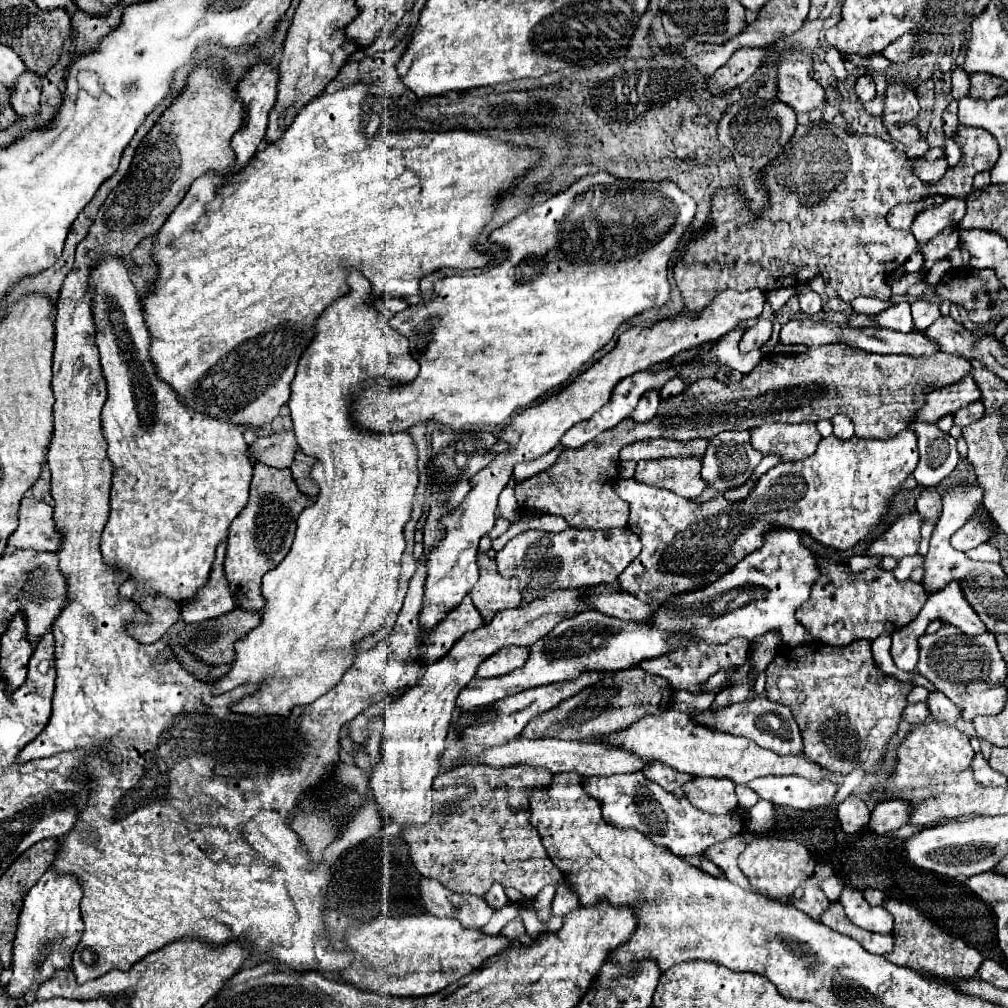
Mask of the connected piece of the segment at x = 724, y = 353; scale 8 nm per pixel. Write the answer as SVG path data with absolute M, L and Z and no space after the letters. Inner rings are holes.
M735 329L727 335L723 335L715 345L699 359L701 365L727 365L731 369L737 369L741 373L749 373L755 369L755 365L761 361L761 351L751 351L751 353L739 353L737 343L741 339L743 331Z

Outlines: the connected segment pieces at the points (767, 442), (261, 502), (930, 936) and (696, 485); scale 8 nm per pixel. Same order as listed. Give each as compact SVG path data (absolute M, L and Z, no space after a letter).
M815 423L761 425L751 431L751 445L763 455L779 455L783 463L811 457L821 441Z
M255 461L253 469L255 471L251 481L249 503L229 529L225 577L239 607L249 611L261 611L265 607L265 597L261 593L261 577L273 567L277 567L285 553L291 549L297 519L301 511L313 503L313 499L297 489L291 477L291 469L275 469L259 461Z
M887 895L887 901L883 901L881 907L895 917L895 929L893 929L895 949L893 953L887 955L891 963L901 967L911 967L915 971L929 971L947 981L977 979L975 973L977 973L977 967L981 965L981 953L977 949L973 949L971 945L967 945L965 941L957 937L947 935L943 929L931 925L931 921L923 913L919 913L915 907L903 901L895 901L895 897L891 895Z
M657 459L645 461L635 469L635 481L673 491L681 497L695 499L709 489L707 481L701 479L699 459Z

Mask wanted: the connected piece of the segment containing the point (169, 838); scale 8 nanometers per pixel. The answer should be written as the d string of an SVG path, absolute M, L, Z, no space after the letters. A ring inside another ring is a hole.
M205 65L195 67L193 73L189 75L189 81L187 81L187 87L183 89L183 93L171 103L171 107L161 115L161 119L155 123L155 127L141 141L141 145L139 145L139 149L137 149L137 153L133 157L129 173L121 179L121 183L109 193L105 203L99 207L99 213L97 213L97 217L95 217L95 221L93 221L93 225L89 229L89 235L77 245L75 265L73 265L71 273L65 277L59 299L57 299L55 353L53 353L53 393L55 393L53 415L55 415L55 431L53 431L53 439L51 439L51 445L49 445L49 451L47 451L47 463L49 463L49 469L51 469L51 495L55 499L55 525L57 525L57 531L61 533L61 547L57 549L57 557L59 557L59 571L63 573L63 577L67 581L67 605L61 609L61 613L57 615L57 619L53 621L53 627L51 627L53 635L55 635L55 663L57 663L53 713L51 713L51 719L49 719L47 727L39 733L39 737L35 737L19 753L19 763L39 759L39 757L49 757L49 755L53 755L57 751L69 751L69 749L75 749L75 747L93 747L93 743L97 745L97 743L107 741L107 749L103 749L103 751L99 751L95 755L89 755L85 759L85 777L89 777L89 781L91 781L91 785L89 785L89 791L91 791L89 803L87 803L87 809L81 811L81 817L77 819L71 833L67 833L63 837L63 847L59 847L57 857L55 857L57 871L77 873L77 877L81 881L81 887L83 887L81 915L83 915L85 931L83 931L79 947L75 951L75 961L73 961L77 983L97 979L97 977L109 973L111 967L129 971L145 955L149 955L153 951L159 951L161 947L165 947L165 945L169 945L173 941L179 941L179 939L199 939L199 941L205 941L209 945L243 943L243 947L249 951L249 959L281 963L281 965L285 965L287 969L291 969L295 973L303 973L303 971L341 973L343 969L351 967L351 963L355 961L355 953L331 949L329 937L327 937L327 925L325 925L327 887L329 887L329 881L331 881L331 865L333 865L335 857L331 857L331 849L325 849L323 851L323 861L319 861L319 863L313 861L309 857L307 849L303 847L303 839L291 829L291 819L295 815L295 809L301 803L303 793L307 793L309 789L315 789L317 785L323 785L327 781L327 777L333 777L335 767L339 763L339 753L341 753L341 745L339 745L341 727L345 723L349 723L357 713L365 711L369 705L383 701L389 693L393 693L397 689L405 689L409 685L415 685L419 681L421 673L423 673L421 671L423 663L435 663L439 657L443 657L455 645L455 641L459 637L463 637L467 631L475 631L485 621L483 615L473 605L473 599L467 595L463 599L463 605L459 605L459 609L455 609L455 613L451 613L451 617L447 617L447 621L443 621L443 625L435 627L431 633L427 633L427 637L419 637L419 619L417 619L417 615L419 615L419 605L423 605L423 559L421 559L421 567L417 569L417 573L413 575L413 579L409 583L407 597L403 601L403 607L399 611L397 623L391 629L391 633L387 637L383 637L371 649L357 651L353 655L353 665L343 673L341 681L331 691L327 691L325 695L321 695L317 701L313 701L309 705L295 707L287 717L279 717L279 715L255 717L255 715L235 713L233 711L235 701L241 701L243 697L253 695L259 689L259 685L241 685L241 687L237 687L237 689L233 689L229 693L213 695L215 681L199 681L193 673L189 673L185 669L185 665L173 655L173 651L169 649L165 637L161 637L159 641L155 641L151 645L143 645L137 639L133 639L129 635L129 631L127 631L129 623L147 623L147 613L141 611L139 607L135 607L133 601L119 597L119 579L127 579L127 573L119 573L119 569L107 569L107 565L103 563L103 557L101 557L101 547L99 547L105 523L109 519L109 509L111 509L109 507L109 489L111 489L113 469L111 469L111 463L107 461L107 443L103 441L103 433L101 433L101 409L103 409L103 403L107 399L107 385L105 385L105 379L103 379L103 369L101 369L101 361L99 361L99 349L97 349L97 343L95 343L95 337L97 337L95 317L93 317L95 291L91 291L91 287L89 287L89 277L91 277L95 265L103 257L117 257L117 259L125 261L127 257L131 257L131 253L137 249L137 245L143 239L153 237L155 233L159 233L159 229L163 227L163 223L167 221L171 211L181 203L181 199L185 197L189 185L197 177L201 177L205 173L213 173L213 175L227 173L227 169L233 165L233 157L235 157L231 153L229 141L235 135L235 131L239 131L241 117L243 117L243 111L241 111L239 101L235 101L235 85L219 85L219 77L215 77L213 69L207 69ZM149 157L157 157L155 163L149 163L147 161ZM303 745L307 745L307 777L303 777ZM217 765L231 765L231 767L237 769L237 773L243 773L243 775L221 777L221 775L215 773Z

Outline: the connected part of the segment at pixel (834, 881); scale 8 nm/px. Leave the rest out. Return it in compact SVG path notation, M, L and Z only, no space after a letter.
M833 873L833 875L829 875L829 877L825 877L825 879L819 881L819 889L827 895L829 901L833 901L833 899L839 899L841 889L843 889L843 881L841 881L839 875Z

